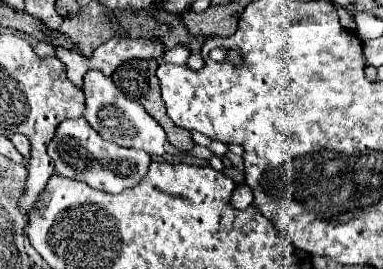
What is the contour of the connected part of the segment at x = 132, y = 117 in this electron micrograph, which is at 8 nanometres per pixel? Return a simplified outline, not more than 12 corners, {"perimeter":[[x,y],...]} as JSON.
{"perimeter":[[100,71],[84,75],[84,117],[100,137],[150,157],[166,133]]}

